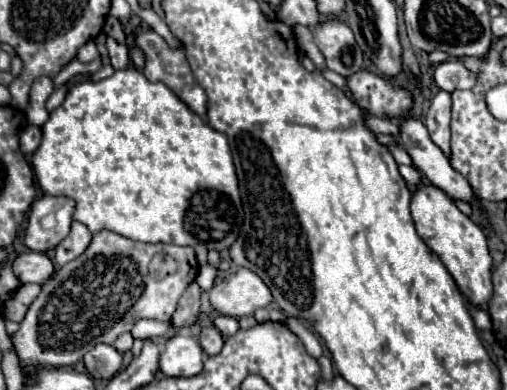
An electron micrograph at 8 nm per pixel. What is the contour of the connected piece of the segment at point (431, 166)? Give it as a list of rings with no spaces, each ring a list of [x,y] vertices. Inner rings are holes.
[[[408,117],[402,121],[398,143],[404,151],[408,151],[414,167],[418,167],[424,177],[428,177],[436,187],[446,191],[452,199],[462,199],[466,203],[474,199],[468,181],[452,169],[450,159],[442,153],[438,145],[432,143],[426,125],[420,119]]]

